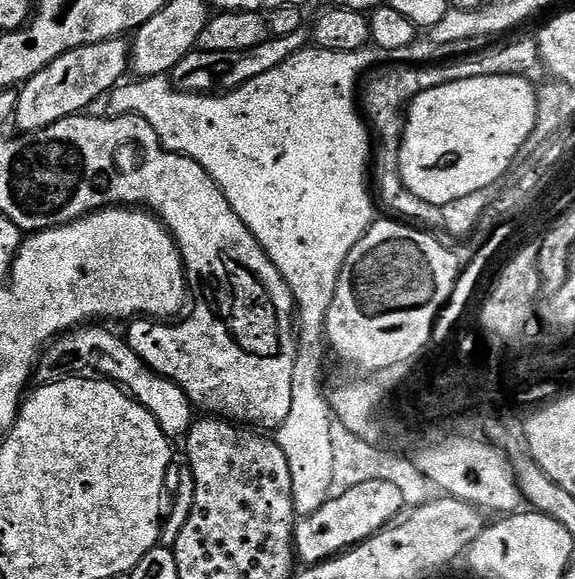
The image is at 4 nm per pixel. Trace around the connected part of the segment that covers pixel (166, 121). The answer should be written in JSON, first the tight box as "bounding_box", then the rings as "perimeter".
{"bounding_box":[107,46,375,314],"perimeter":[[[306,46],[303,51],[287,58],[287,62],[283,62],[283,66],[279,66],[275,70],[267,70],[267,74],[259,74],[259,78],[251,78],[251,82],[247,82],[241,88],[224,94],[196,96],[178,92],[172,83],[167,82],[165,76],[133,78],[133,81],[130,79],[128,82],[118,84],[109,93],[107,97],[108,115],[113,118],[134,116],[136,119],[146,120],[149,128],[155,130],[158,141],[164,146],[166,152],[174,152],[180,156],[186,156],[188,160],[199,162],[199,166],[203,166],[205,175],[210,176],[214,184],[221,187],[221,192],[227,198],[229,208],[235,210],[235,214],[239,218],[243,218],[248,232],[253,235],[254,240],[259,242],[261,249],[269,255],[269,262],[277,268],[277,273],[285,280],[300,311],[302,308],[305,312],[317,311],[317,314],[324,314],[327,310],[331,310],[333,286],[339,282],[339,274],[343,270],[343,262],[347,262],[347,254],[351,254],[351,250],[359,242],[359,238],[363,238],[363,234],[375,223],[373,200],[369,197],[369,184],[365,181],[365,163],[369,160],[371,136],[367,131],[366,121],[359,111],[358,100],[359,81],[366,69],[370,67],[368,64],[373,60],[371,53],[372,51],[369,50],[332,52],[316,46]]]}

